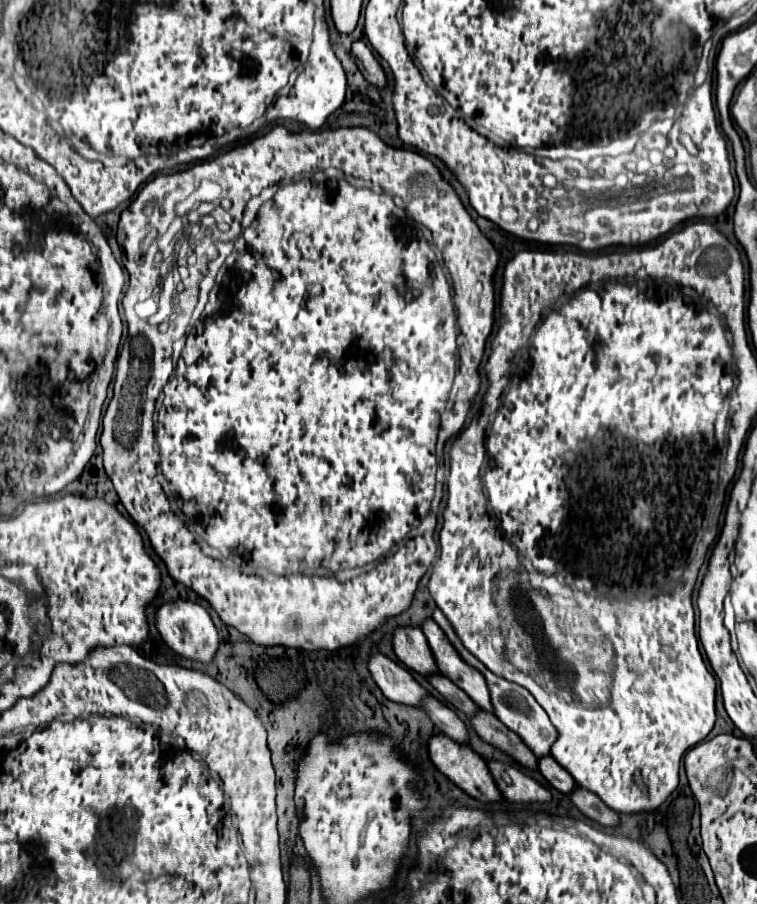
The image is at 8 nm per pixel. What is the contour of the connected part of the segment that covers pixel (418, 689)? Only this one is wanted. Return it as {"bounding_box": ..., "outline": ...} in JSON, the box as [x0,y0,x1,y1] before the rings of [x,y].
{"bounding_box":[369,653,429,709],"outline":[[[375,653],[375,657],[371,657],[369,671],[383,695],[395,703],[421,709],[421,701],[429,697],[429,691],[419,685],[407,669],[381,653]]]}

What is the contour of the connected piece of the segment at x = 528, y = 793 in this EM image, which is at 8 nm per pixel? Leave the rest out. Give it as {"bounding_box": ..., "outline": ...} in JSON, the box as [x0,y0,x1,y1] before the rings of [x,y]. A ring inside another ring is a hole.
{"bounding_box":[487,761,551,803],"outline":[[[487,761],[489,763],[489,771],[497,781],[497,787],[501,789],[501,793],[505,795],[507,801],[511,803],[549,803],[551,801],[551,793],[541,787],[535,779],[523,775],[517,767],[513,765],[505,765],[499,761]],[[503,773],[509,775],[509,779],[503,779]]]}

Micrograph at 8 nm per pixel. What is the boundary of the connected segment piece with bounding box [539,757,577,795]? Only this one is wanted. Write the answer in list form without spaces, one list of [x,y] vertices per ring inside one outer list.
[[[553,757],[539,759],[539,771],[551,783],[551,787],[555,787],[557,791],[561,791],[565,795],[571,795],[577,787],[575,779],[557,761],[553,761]]]

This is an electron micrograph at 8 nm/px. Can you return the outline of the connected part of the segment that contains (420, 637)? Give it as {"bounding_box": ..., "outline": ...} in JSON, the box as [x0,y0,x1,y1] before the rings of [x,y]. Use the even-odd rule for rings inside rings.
{"bounding_box":[393,627,439,677],"outline":[[[401,627],[393,635],[393,647],[395,655],[403,665],[417,671],[423,677],[437,675],[439,669],[435,665],[435,657],[431,657],[431,647],[427,645],[427,637],[421,629],[413,627]]]}

